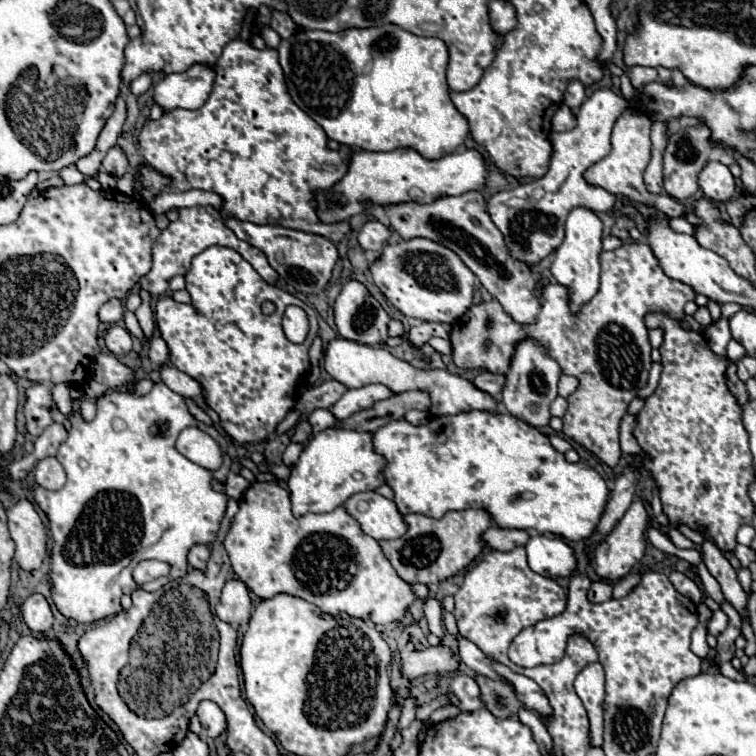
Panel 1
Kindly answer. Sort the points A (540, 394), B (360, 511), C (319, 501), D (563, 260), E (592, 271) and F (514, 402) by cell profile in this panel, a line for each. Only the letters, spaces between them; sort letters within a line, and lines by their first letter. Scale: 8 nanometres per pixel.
A F
B
C
D E

